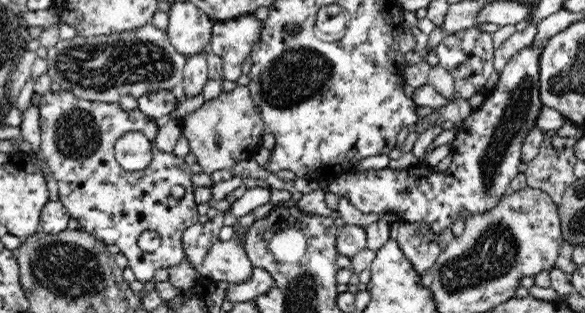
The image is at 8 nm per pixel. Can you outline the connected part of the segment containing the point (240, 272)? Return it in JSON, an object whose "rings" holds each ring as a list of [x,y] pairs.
{"rings":[[[235,235],[228,241],[216,241],[208,250],[198,272],[201,278],[240,283],[248,281],[254,269],[243,250],[243,235]]]}

